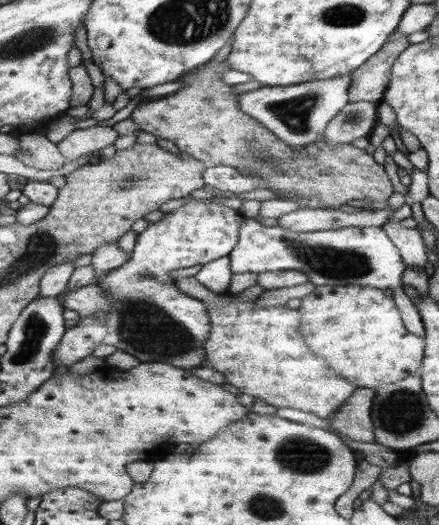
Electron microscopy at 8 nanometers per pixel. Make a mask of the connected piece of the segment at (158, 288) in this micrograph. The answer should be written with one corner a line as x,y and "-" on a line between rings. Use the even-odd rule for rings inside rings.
196,200
167,214
167,219
161,223
150,224
140,234
134,257
127,261
125,266
117,267
100,280
99,285
112,300
110,311
98,319
81,318
75,328
68,329
55,354
57,364
75,366
85,358
93,356
99,346
111,344
111,346
116,346
117,350
133,354
139,361
143,360
143,363
166,363
190,371
193,368
207,366
210,354
207,343
214,332
214,320
205,302
179,290
171,272
181,270
181,268
191,268
197,264
205,265
229,256
238,247
243,218
247,217
241,215
241,210
233,210
211,201
205,203
205,201

